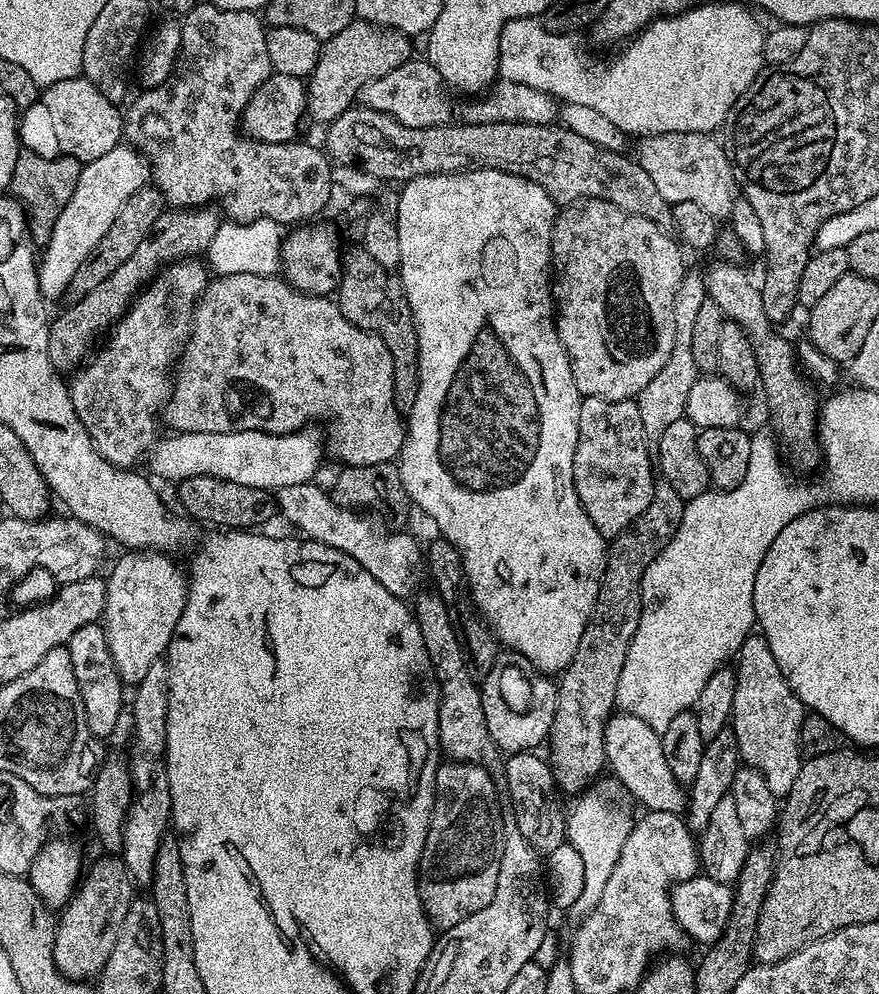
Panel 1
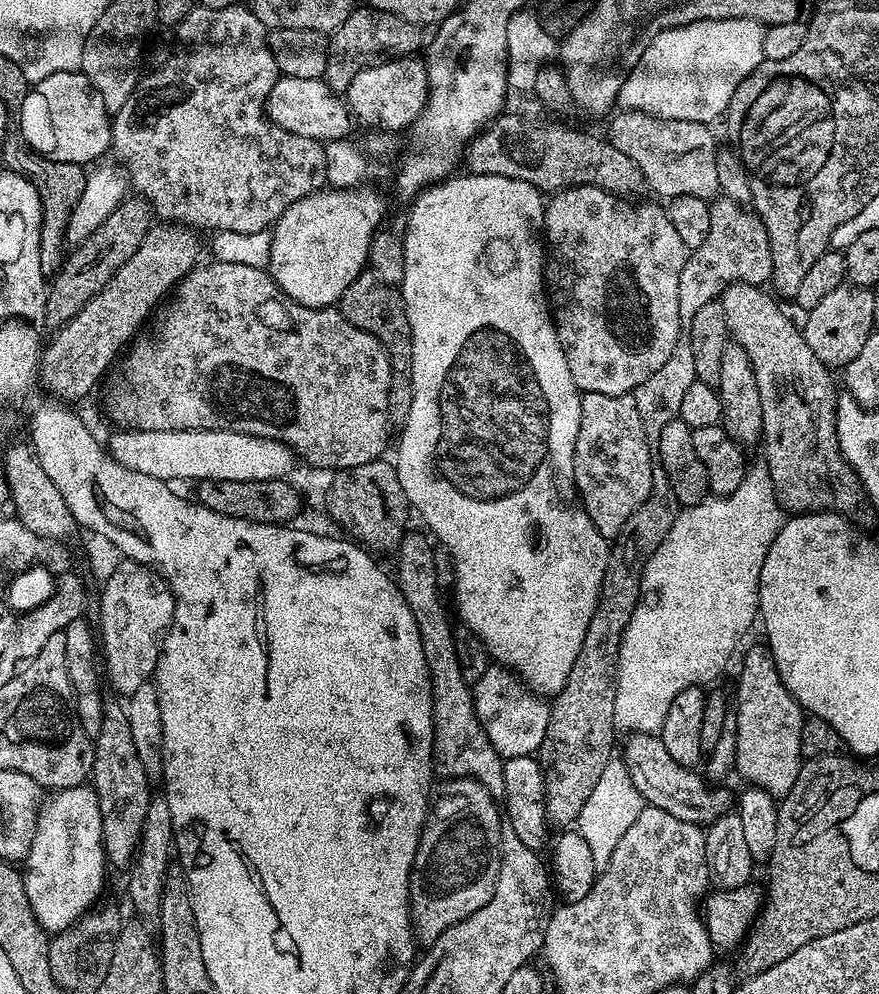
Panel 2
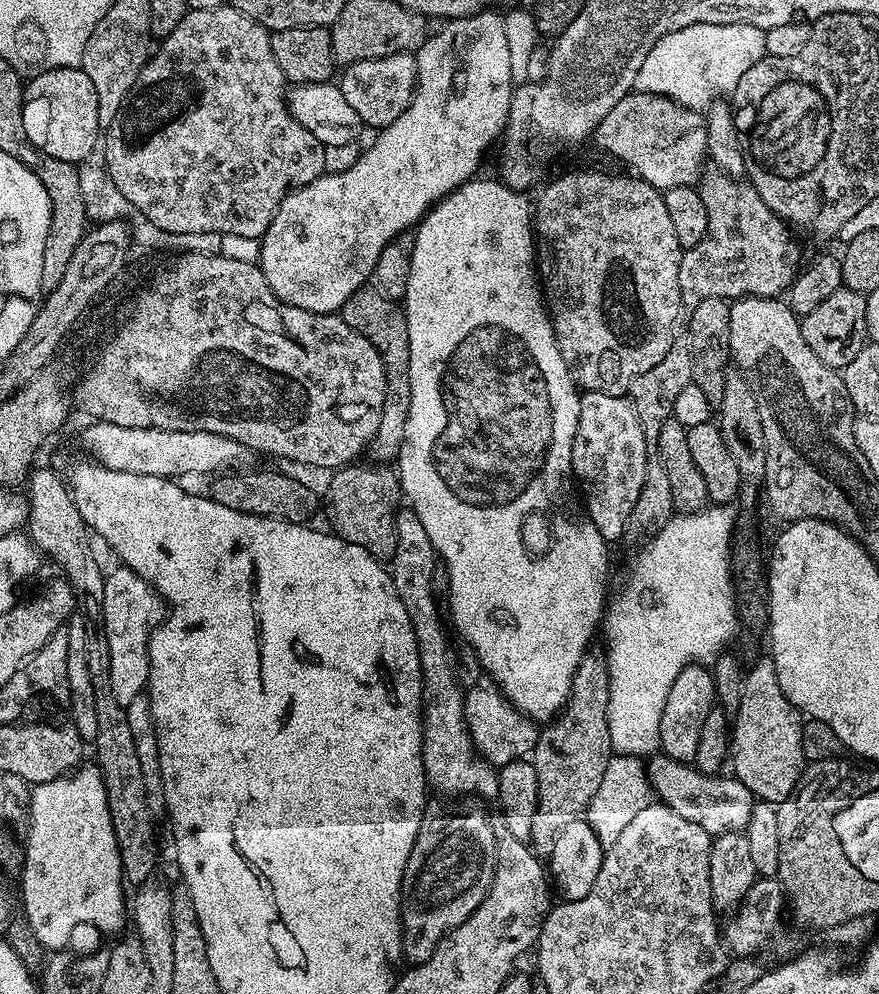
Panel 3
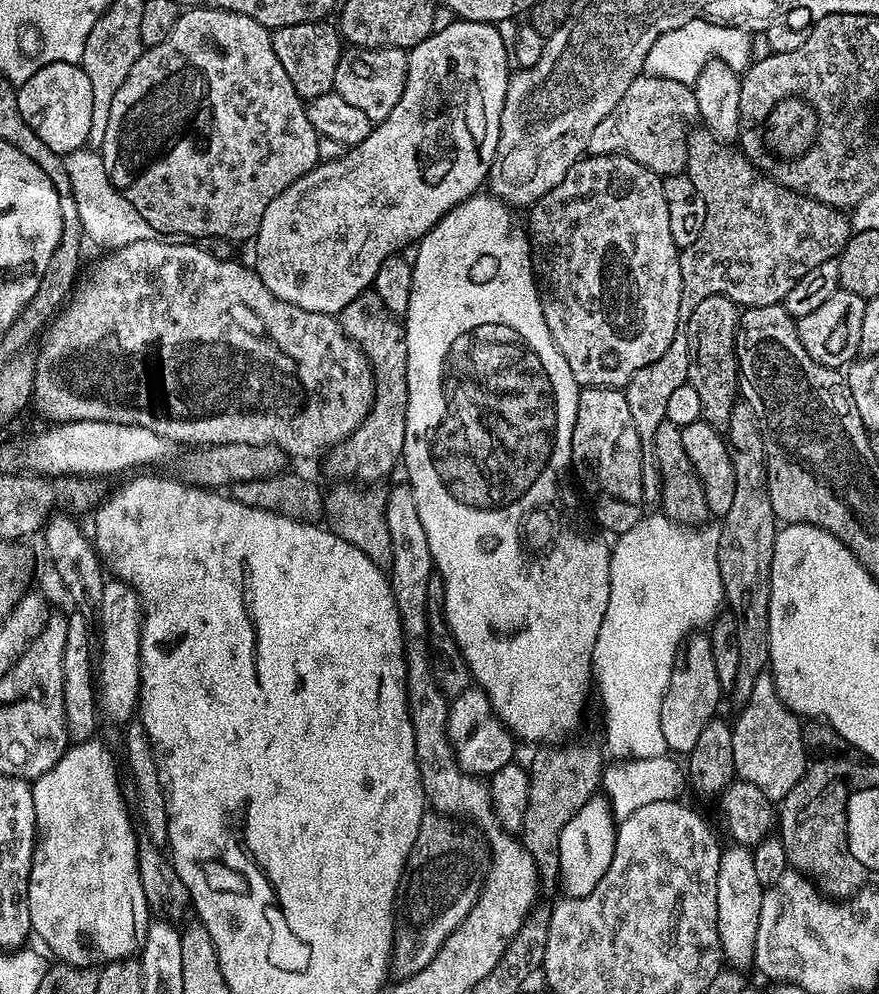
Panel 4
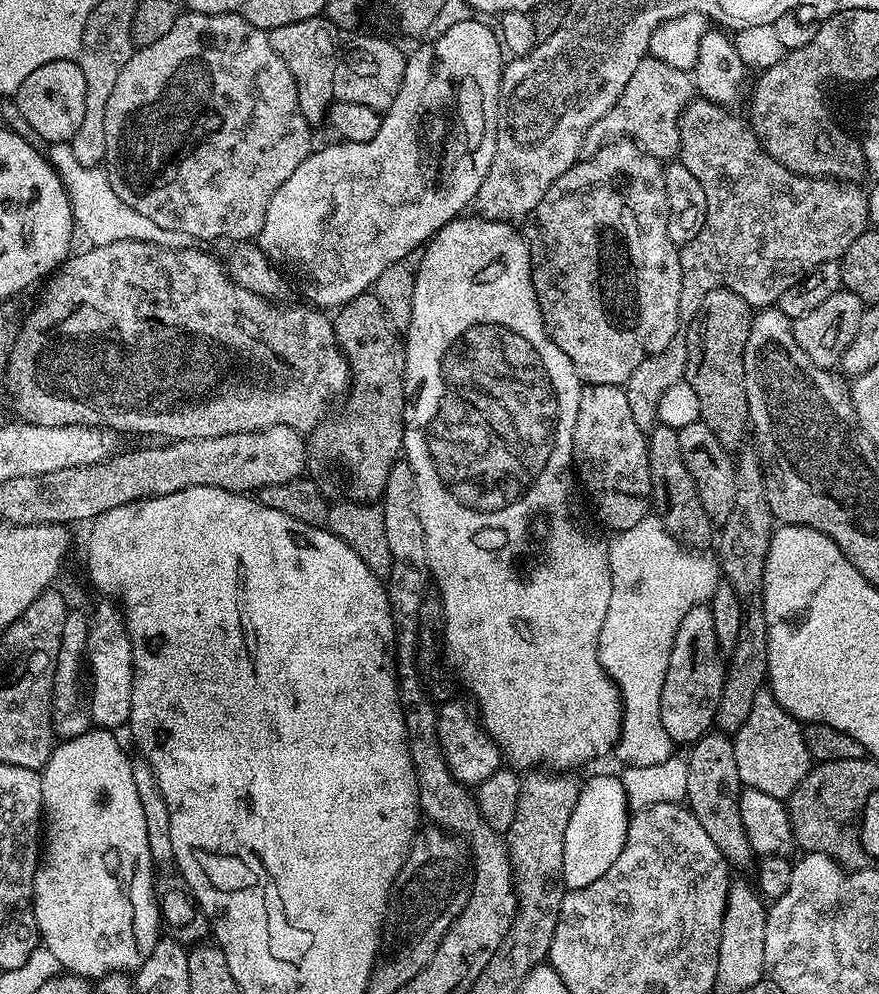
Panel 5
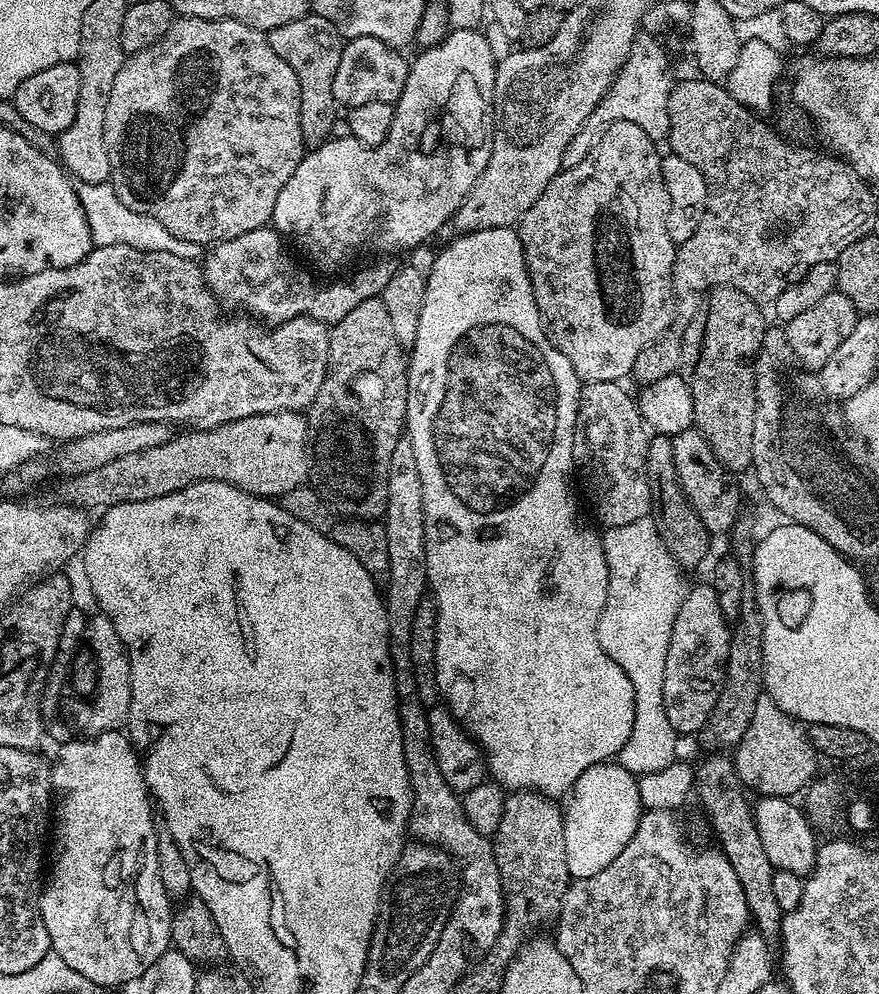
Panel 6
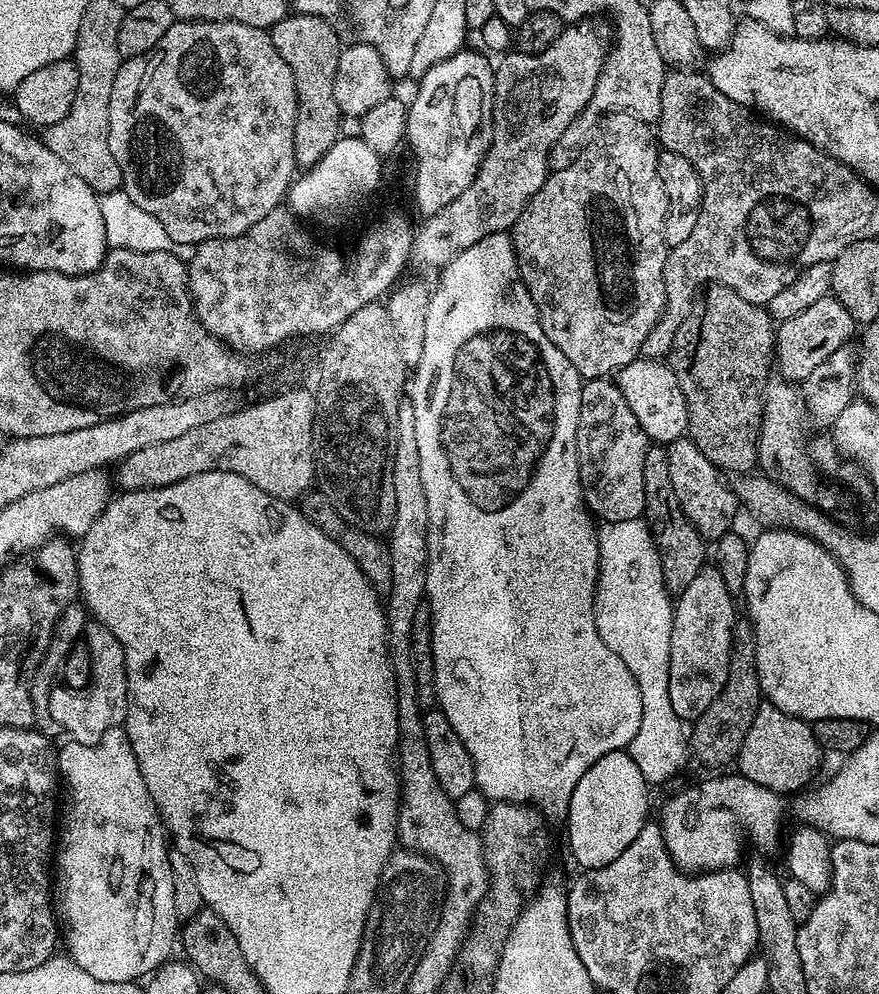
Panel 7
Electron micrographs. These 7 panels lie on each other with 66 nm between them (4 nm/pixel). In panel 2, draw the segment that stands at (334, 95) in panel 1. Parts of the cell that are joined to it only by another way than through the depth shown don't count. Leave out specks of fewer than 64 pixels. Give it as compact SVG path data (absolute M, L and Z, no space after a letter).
M360 6L350 14L350 18L346 18L346 22L342 22L342 26L338 26L336 32L331 33L328 42L328 61L322 79L329 85L333 93L344 94L347 93L350 82L354 82L354 74L358 74L358 70L378 66L382 62L397 60L403 56L416 56L420 51L417 25L406 22L394 14L386 14L367 6Z

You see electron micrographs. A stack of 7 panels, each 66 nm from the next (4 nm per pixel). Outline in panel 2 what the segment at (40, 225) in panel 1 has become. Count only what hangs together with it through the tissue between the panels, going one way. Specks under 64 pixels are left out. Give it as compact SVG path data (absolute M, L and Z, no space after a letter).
M19 134L13 135L8 142L8 149L4 152L4 160L8 164L5 165L11 171L19 172L20 175L25 176L31 182L42 202L40 261L42 262L42 270L46 274L55 274L59 271L66 257L65 236L67 234L67 223L70 222L71 212L78 202L79 195L82 194L86 175L85 169L79 164L54 162L44 156L39 156L37 152L28 147L24 137Z

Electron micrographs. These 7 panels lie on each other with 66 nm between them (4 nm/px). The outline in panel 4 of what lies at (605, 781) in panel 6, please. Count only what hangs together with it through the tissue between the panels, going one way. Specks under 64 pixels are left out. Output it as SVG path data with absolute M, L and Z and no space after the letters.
M597 794L566 822L566 826L560 835L558 842L558 862L560 863L559 887L564 887L563 895L585 896L602 882L602 874L610 866L614 858L614 846L616 845L616 830L618 824L612 815L612 805L603 795Z

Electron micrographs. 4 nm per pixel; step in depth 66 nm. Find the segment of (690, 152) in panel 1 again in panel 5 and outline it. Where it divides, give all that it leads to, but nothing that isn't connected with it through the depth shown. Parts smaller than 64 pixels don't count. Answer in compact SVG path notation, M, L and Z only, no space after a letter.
M651 58L638 62L638 68L631 75L630 82L626 82L626 90L622 90L618 102L614 102L614 106L610 106L610 110L606 110L590 130L586 130L581 157L598 154L603 144L624 137L635 140L637 146L656 160L671 161L680 151L680 115L693 96L694 80L685 69Z

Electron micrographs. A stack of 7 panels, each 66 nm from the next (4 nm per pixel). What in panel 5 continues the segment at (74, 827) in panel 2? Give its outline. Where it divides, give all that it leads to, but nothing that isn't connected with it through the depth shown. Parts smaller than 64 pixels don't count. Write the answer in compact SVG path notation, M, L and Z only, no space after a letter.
M93 726L78 738L60 740L53 747L48 763L40 772L44 803L42 820L46 827L42 832L40 863L36 866L36 877L32 883L32 909L40 931L40 944L48 948L50 954L54 954L54 958L58 958L65 973L85 978L99 978L107 976L109 972L135 973L146 962L146 958L150 957L150 952L162 936L160 906L156 902L156 876L150 858L150 842L146 834L146 817L142 814L142 802L138 799L138 790L134 786L132 760L124 753L124 748L116 741L116 736L115 731Z

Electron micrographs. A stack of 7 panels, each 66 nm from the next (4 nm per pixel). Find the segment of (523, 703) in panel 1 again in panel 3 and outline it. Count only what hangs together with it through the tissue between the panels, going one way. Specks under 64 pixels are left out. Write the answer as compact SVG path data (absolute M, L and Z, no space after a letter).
M482 678L474 686L464 689L464 717L472 744L477 752L493 766L509 764L515 760L531 757L541 729L500 693L495 682Z

